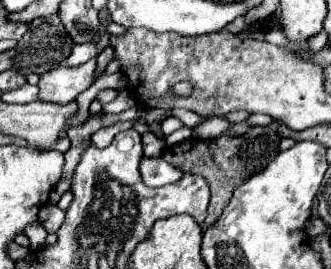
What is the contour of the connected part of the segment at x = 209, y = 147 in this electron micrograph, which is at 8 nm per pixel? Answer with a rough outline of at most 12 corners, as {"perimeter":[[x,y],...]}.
{"perimeter":[[279,121],[239,137],[191,137],[163,151],[207,177],[205,227],[237,185],[279,155]]}

